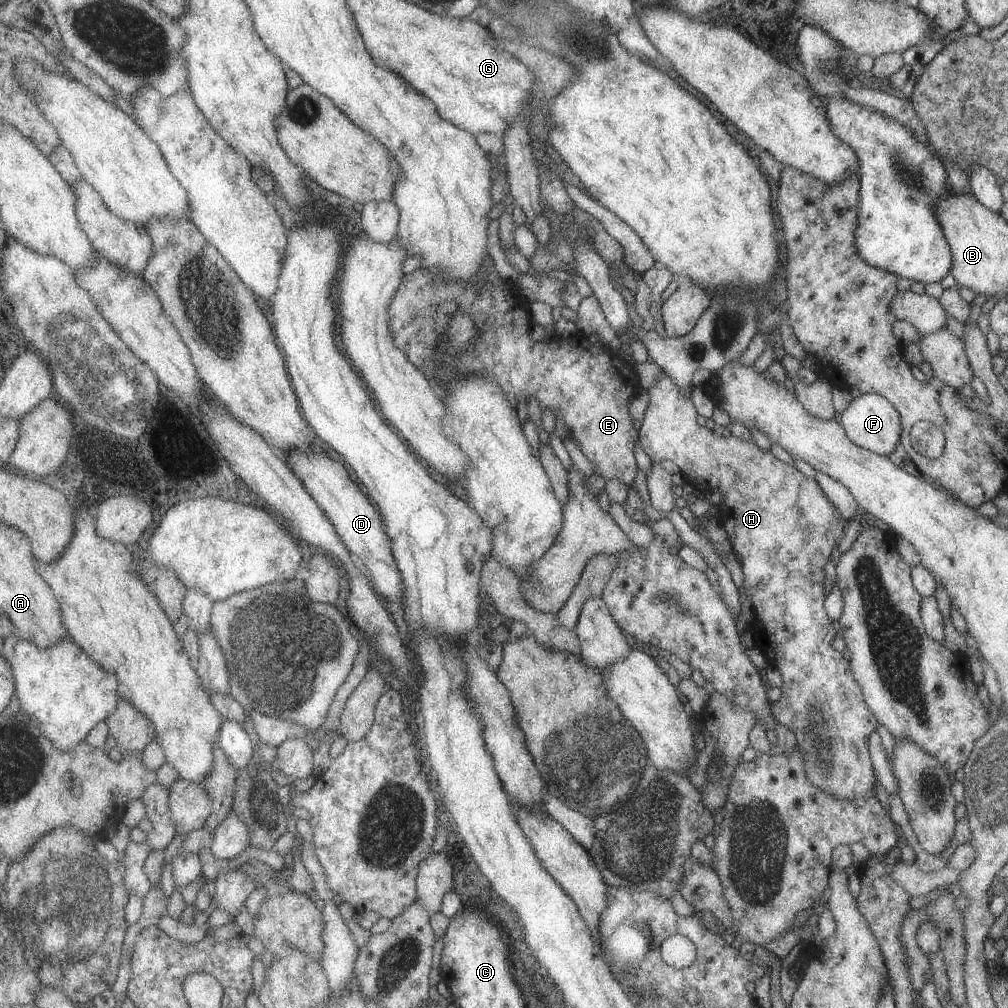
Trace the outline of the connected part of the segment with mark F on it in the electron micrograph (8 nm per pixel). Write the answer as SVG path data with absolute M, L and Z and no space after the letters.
M861 393L852 398L840 416L839 424L853 444L881 456L891 454L899 443L899 437L903 435L898 412L888 400L875 393Z

